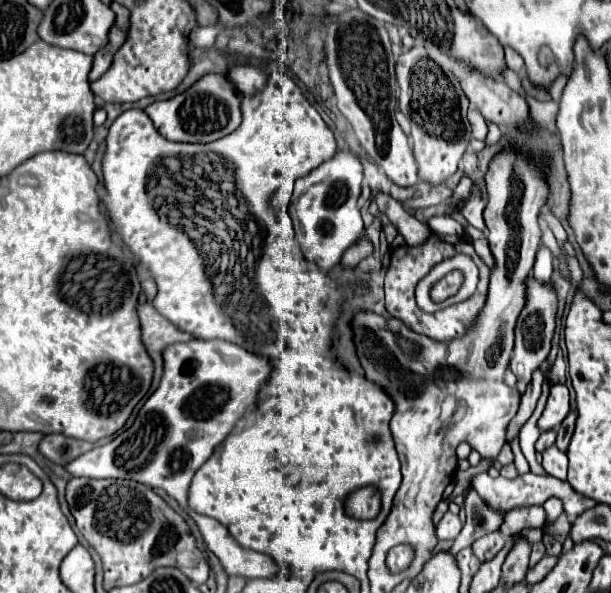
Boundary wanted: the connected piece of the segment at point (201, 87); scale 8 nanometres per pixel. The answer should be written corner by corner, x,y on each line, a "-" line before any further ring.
208,74
202,80
198,80
192,88
188,88
186,94
150,104
146,108
146,114
152,118
156,130
168,140
208,144
220,140
226,134
232,134
240,126
242,122
240,104
242,104
242,94
228,78
218,74

